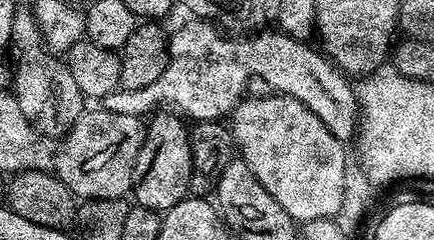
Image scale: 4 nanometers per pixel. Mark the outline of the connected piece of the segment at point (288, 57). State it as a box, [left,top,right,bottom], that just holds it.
[99,20,359,143]

